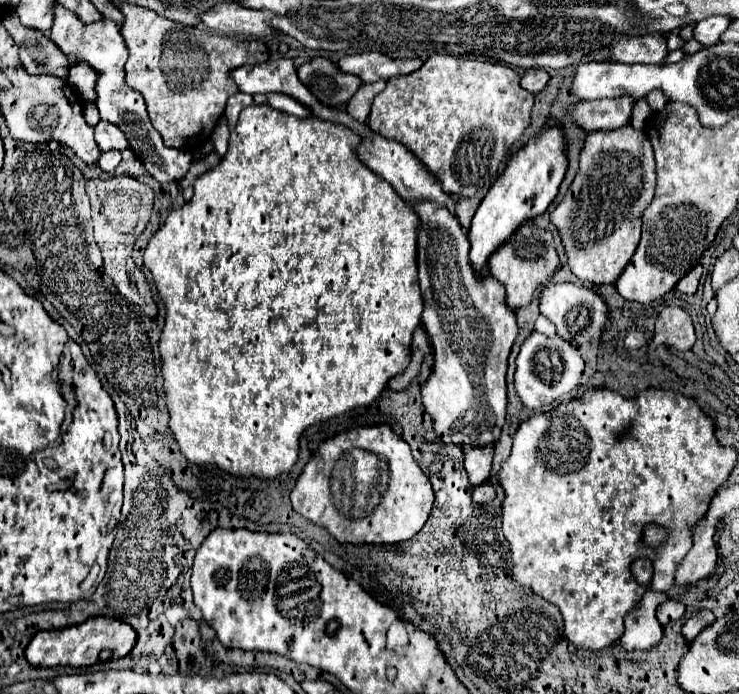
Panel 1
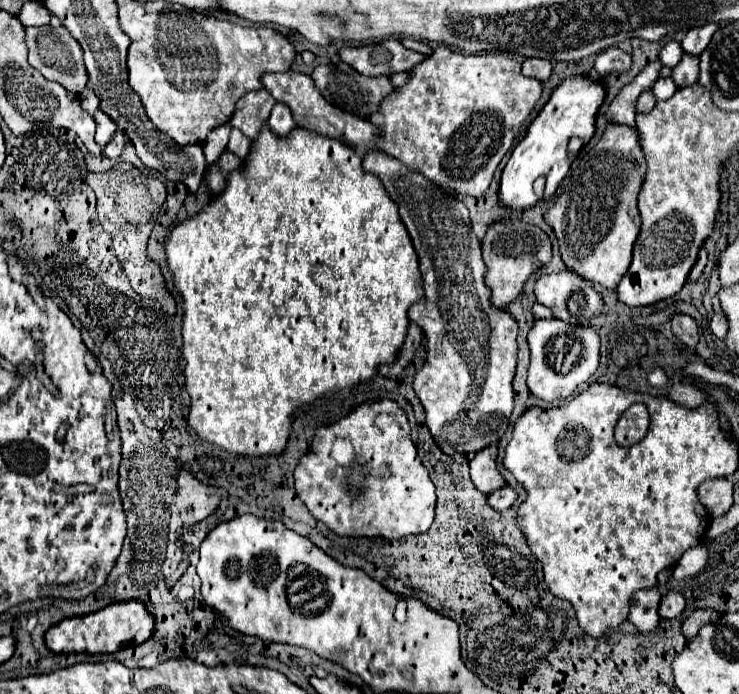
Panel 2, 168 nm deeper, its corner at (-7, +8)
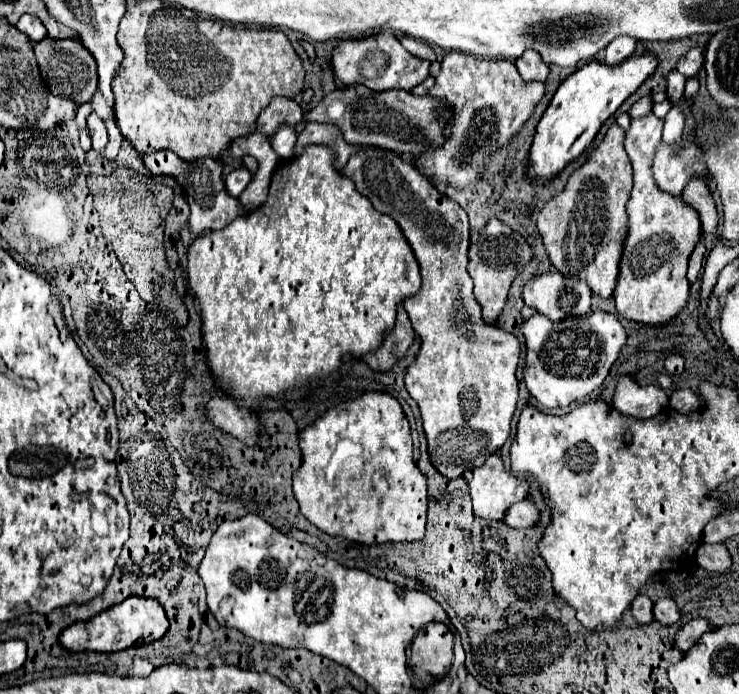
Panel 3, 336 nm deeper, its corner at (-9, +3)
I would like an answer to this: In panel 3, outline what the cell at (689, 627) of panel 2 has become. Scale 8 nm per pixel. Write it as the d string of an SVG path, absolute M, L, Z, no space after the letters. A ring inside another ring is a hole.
M695 618L695 620L687 622L687 624L677 632L677 636L675 636L675 646L677 646L681 652L687 652L687 650L701 638L701 634L705 634L705 632L709 632L709 630L711 630L711 626L709 626L707 620Z

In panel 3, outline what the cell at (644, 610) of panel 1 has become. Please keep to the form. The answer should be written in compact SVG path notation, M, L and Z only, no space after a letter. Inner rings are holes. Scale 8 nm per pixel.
M639 594L639 596L631 602L631 612L633 612L633 616L635 616L635 620L637 620L639 624L649 624L649 622L653 620L653 602L651 602L647 596Z

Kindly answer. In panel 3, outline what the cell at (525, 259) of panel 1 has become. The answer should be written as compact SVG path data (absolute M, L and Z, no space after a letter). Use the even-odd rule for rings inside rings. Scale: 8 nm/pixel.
M495 218L485 224L485 228L479 232L479 238L471 242L469 246L469 276L473 278L473 294L477 296L477 302L481 304L481 316L485 324L493 324L497 316L501 314L507 292L511 282L517 276L519 266L525 266L531 260L531 246L521 238L521 234L513 232L507 224L497 222Z

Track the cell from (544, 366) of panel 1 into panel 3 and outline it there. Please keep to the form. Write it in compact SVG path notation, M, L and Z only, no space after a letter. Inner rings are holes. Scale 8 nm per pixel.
M601 310L577 318L569 316L557 322L537 312L523 320L521 332L527 348L523 378L529 394L543 408L565 408L601 388L627 340L623 324L613 314Z

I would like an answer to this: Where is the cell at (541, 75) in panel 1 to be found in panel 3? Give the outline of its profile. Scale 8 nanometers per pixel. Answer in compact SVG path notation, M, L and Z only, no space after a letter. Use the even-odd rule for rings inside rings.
M525 50L521 58L515 60L515 66L525 80L541 80L545 82L549 76L549 66L541 60L541 56L535 50Z

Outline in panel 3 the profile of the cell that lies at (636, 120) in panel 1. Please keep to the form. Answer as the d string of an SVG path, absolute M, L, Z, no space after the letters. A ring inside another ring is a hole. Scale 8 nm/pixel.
M641 98L637 104L633 104L633 106L631 106L631 110L629 110L629 116L631 116L631 118L645 116L647 112L651 112L651 108L653 108L653 102L651 102L651 98Z

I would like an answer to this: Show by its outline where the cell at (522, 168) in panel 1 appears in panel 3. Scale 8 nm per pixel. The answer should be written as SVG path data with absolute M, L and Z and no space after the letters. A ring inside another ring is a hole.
M633 54L617 66L607 66L603 62L589 62L557 88L551 104L547 106L529 152L529 178L547 182L555 178L569 162L587 150L603 126L603 122L637 90L645 76L657 68L657 58L653 54Z

